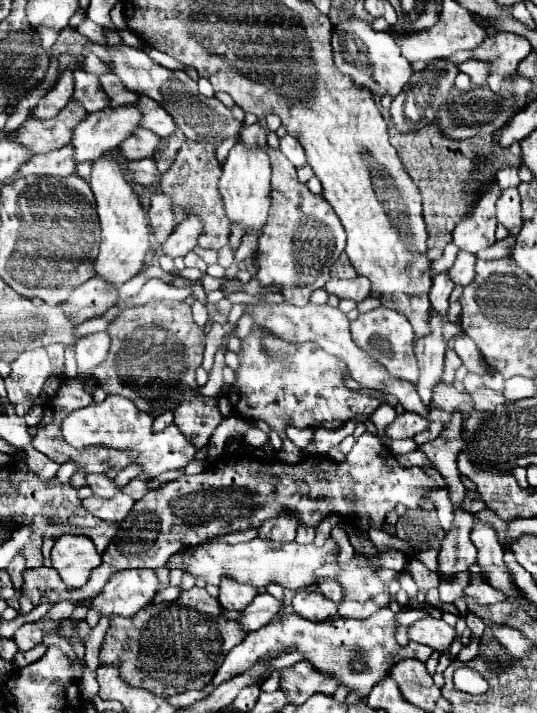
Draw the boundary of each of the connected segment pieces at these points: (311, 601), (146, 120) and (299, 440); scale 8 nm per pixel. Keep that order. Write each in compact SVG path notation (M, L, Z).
M296 592L292 606L298 616L312 620L312 622L322 622L322 620L338 614L336 604L316 592Z
M140 96L138 106L142 108L142 114L144 114L144 118L142 118L142 126L144 128L156 132L162 138L166 138L166 136L170 136L170 134L176 132L178 126L174 122L174 118L156 100Z
M290 426L286 429L286 436L301 449L305 449L314 441L314 432L311 429L298 429Z

